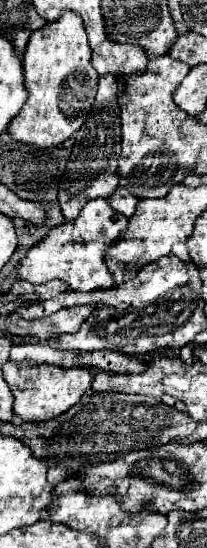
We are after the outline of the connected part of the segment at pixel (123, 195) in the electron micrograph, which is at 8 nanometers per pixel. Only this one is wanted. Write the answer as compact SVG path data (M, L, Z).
M118 187L118 189L114 191L114 195L110 197L110 205L112 205L112 209L120 211L120 213L126 215L126 217L132 217L132 215L134 215L134 211L136 211L136 203L138 203L138 199L136 199L126 187Z

